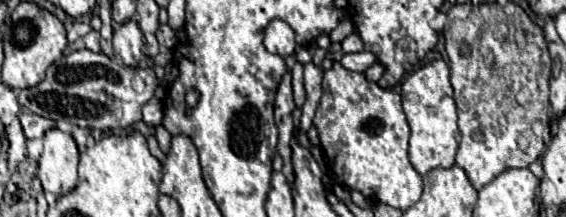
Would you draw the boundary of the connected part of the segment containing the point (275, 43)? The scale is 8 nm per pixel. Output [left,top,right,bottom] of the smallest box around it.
[264,20,296,56]

